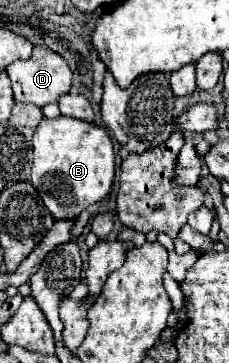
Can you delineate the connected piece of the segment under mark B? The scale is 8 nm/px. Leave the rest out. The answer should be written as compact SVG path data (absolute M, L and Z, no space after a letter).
M69 116L43 118L33 134L31 184L55 220L75 218L87 206L105 198L115 178L113 142L105 128Z

